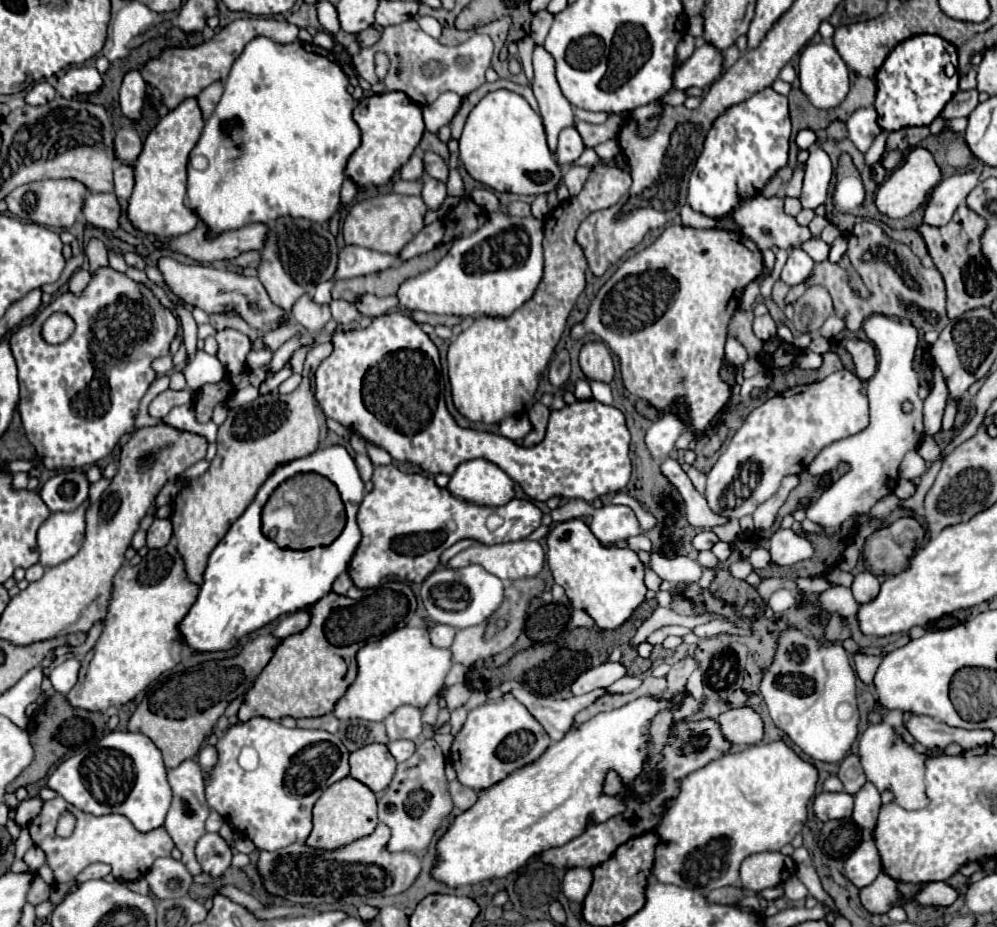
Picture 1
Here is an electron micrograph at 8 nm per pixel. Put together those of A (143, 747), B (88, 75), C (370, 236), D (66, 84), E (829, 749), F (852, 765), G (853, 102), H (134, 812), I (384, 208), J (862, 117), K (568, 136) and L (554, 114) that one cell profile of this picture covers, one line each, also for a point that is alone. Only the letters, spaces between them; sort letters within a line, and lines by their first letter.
A H
B D
C I
E
F
G
J
K
L

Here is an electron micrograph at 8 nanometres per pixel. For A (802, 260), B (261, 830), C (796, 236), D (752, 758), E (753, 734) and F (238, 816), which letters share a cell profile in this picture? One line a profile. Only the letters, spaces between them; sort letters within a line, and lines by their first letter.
A
B F
C
D
E

